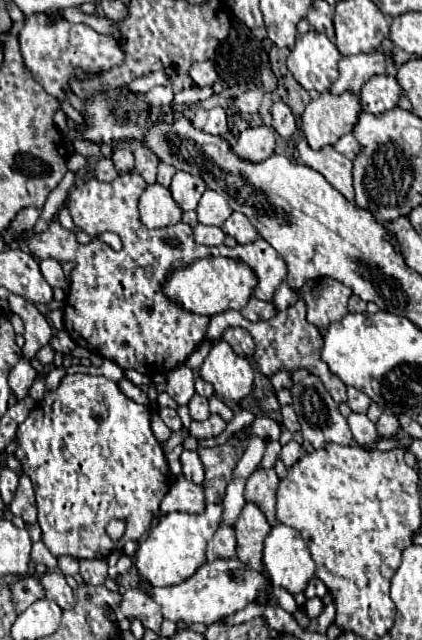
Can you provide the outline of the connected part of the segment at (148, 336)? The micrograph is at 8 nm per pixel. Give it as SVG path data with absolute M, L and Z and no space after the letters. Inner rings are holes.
M128 171L110 183L90 179L84 185L74 187L68 195L66 207L70 209L76 227L92 237L98 237L104 231L116 233L122 239L120 251L114 251L104 241L82 245L76 241L76 235L64 229L56 219L46 231L32 237L30 251L38 259L52 257L60 263L74 263L64 307L64 327L68 335L80 347L116 361L122 369L136 367L138 373L154 377L180 367L204 341L206 327L210 323L210 317L190 315L190 311L174 307L174 303L162 295L162 287L158 287L158 283L166 279L166 271L174 271L174 267L186 267L210 255L240 257L258 275L254 297L270 303L274 299L276 287L286 279L286 263L262 237L258 237L254 243L236 247L206 247L194 241L192 227L186 223L168 229L146 229L136 207L138 195L142 195L144 189L146 181L142 175L138 175L138 171ZM168 237L176 237L176 245L170 243Z

